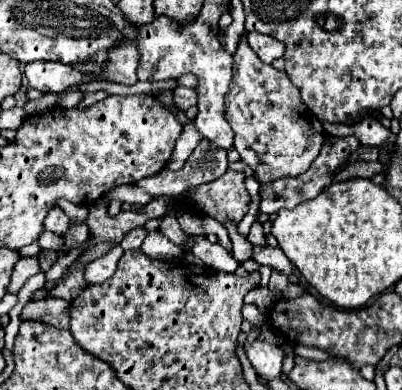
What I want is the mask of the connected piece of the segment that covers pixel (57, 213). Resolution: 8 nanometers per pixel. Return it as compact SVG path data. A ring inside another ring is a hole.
M56 206L56 208L52 208L48 212L48 216L44 220L44 228L58 234L58 236L64 236L68 232L68 228L70 228L70 218Z

